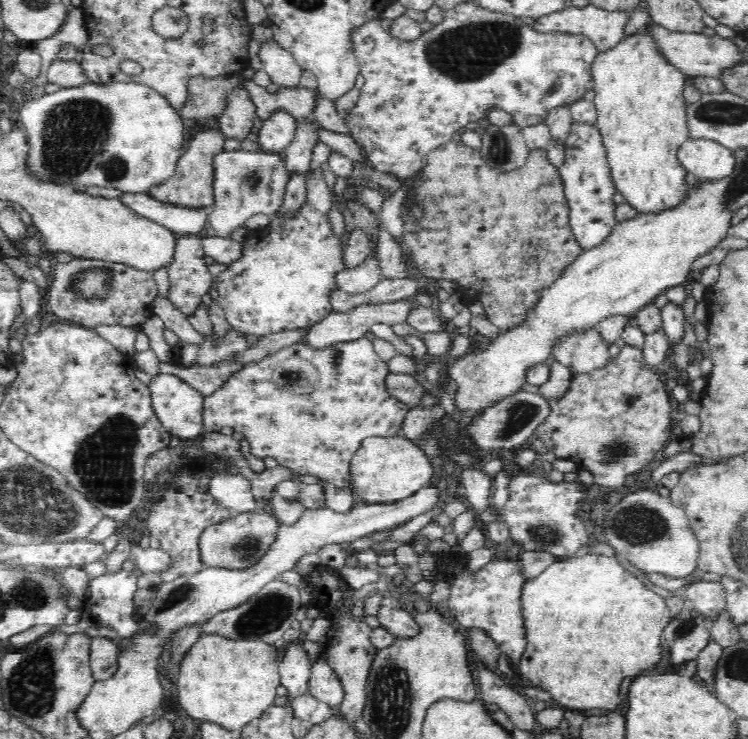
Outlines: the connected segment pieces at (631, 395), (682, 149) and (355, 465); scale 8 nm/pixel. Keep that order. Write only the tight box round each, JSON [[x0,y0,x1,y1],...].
[[531,345,673,491],[675,139,732,178],[349,435,434,503]]

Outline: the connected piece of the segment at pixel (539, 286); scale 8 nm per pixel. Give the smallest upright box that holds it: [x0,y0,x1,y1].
[400,141,583,334]

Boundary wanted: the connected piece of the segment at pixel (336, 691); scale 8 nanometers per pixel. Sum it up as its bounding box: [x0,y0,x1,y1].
[307,659,343,707]

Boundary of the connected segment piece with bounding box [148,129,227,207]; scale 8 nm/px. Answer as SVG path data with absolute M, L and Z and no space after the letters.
M208 129L196 134L175 164L175 173L161 183L151 186L148 190L149 195L164 202L184 206L212 205L215 199L213 189L214 174L216 174L215 160L227 151L224 148L226 139L227 136L222 129Z

